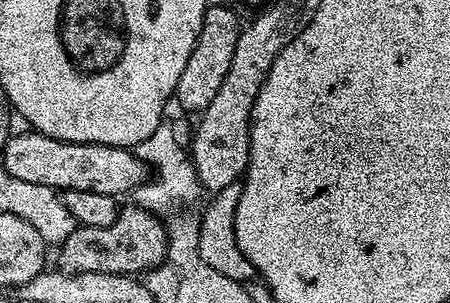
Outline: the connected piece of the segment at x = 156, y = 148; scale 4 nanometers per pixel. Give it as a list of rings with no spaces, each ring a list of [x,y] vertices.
[[[170,120],[160,121],[153,135],[149,135],[141,144],[134,146],[133,153],[153,170],[153,179],[155,175],[155,181],[148,180],[134,190],[133,201],[140,209],[147,209],[156,215],[164,215],[163,213],[171,213],[182,205],[191,205],[198,199],[201,186],[195,164],[191,162],[190,152],[177,143]]]

